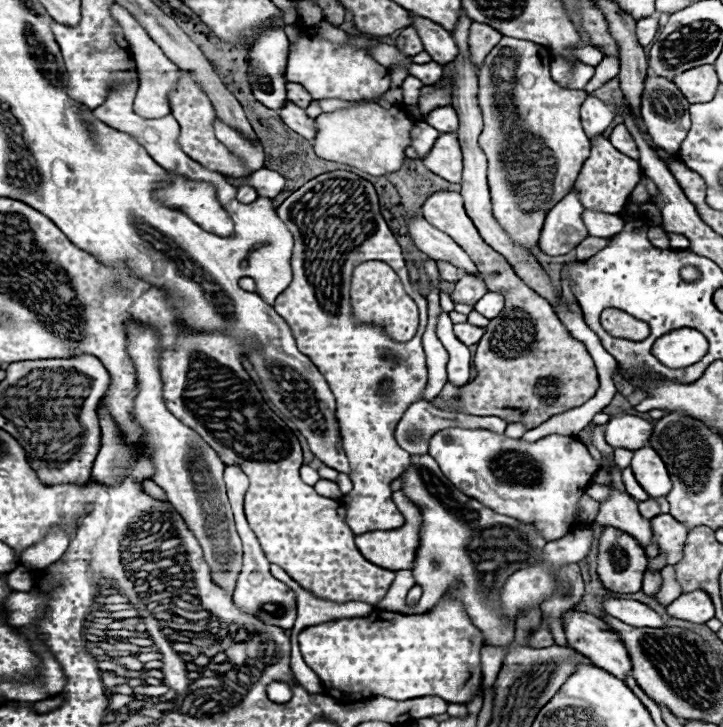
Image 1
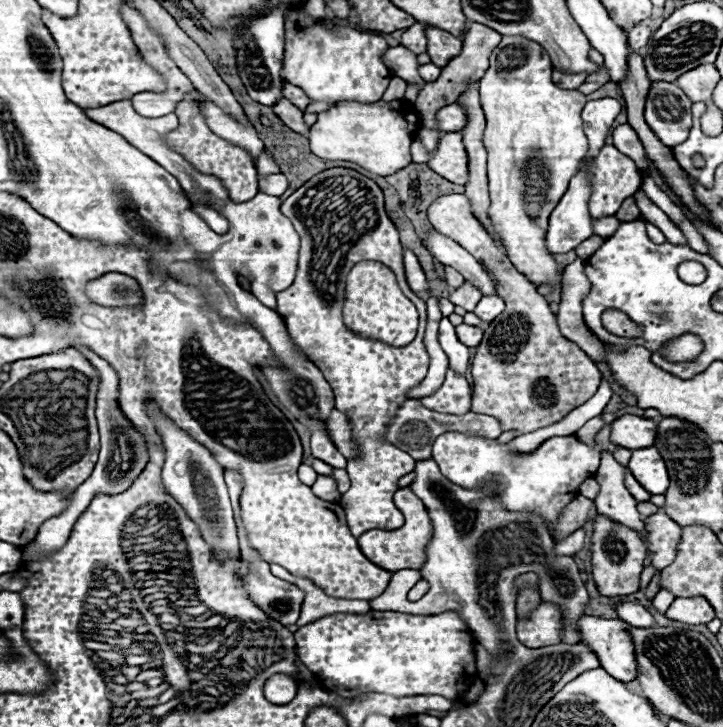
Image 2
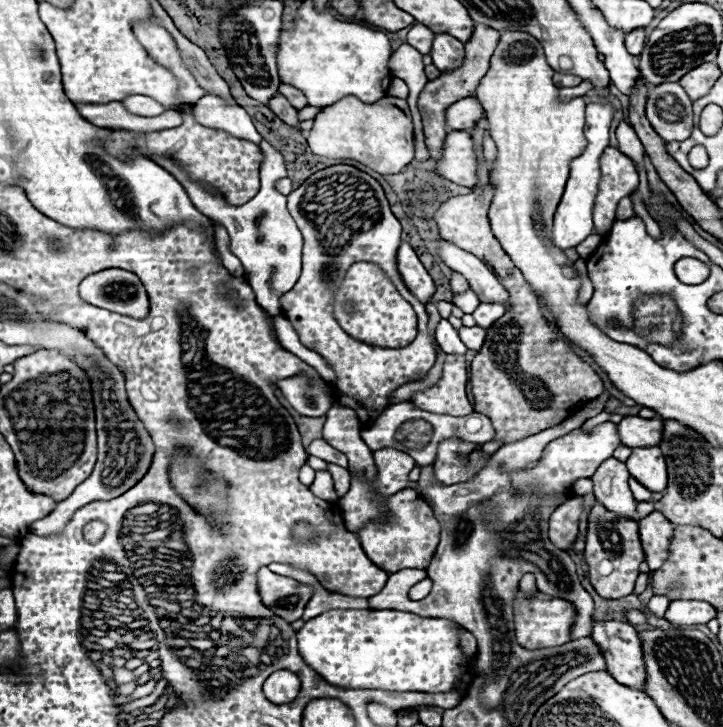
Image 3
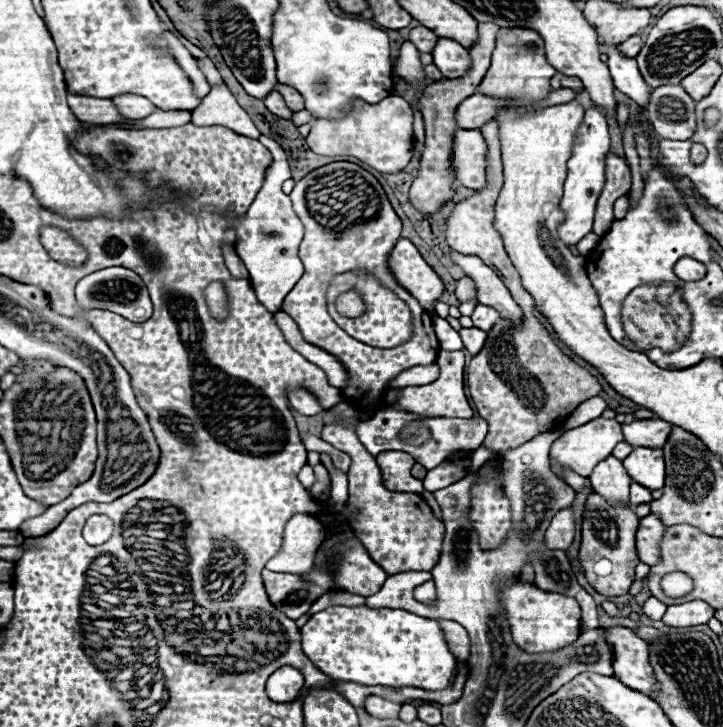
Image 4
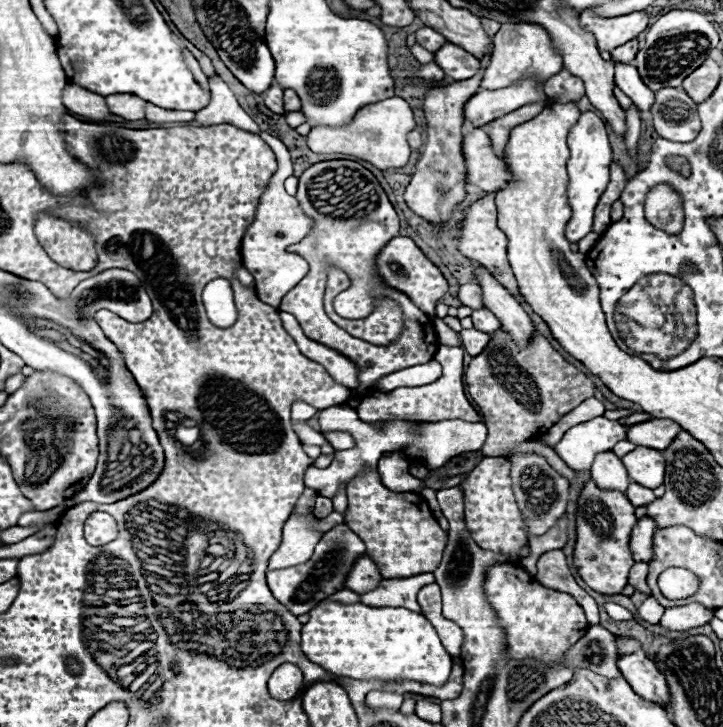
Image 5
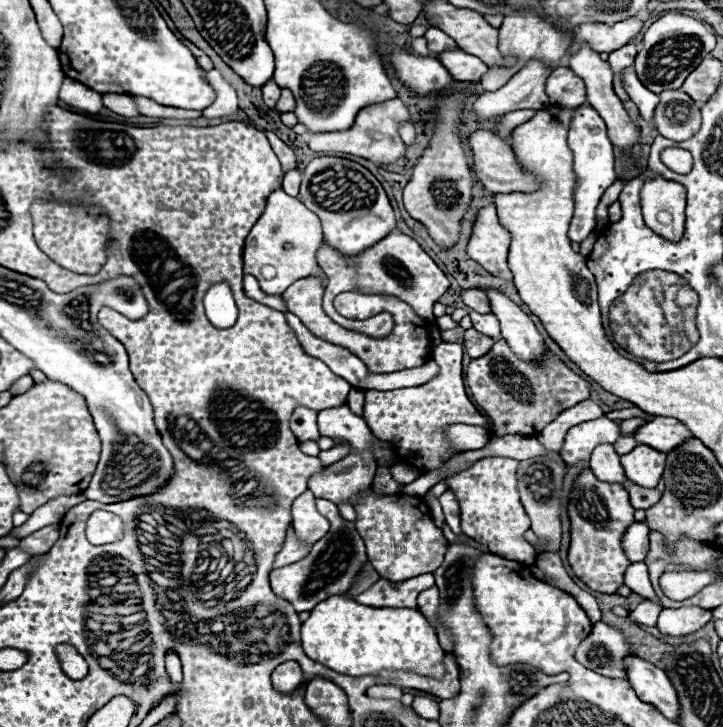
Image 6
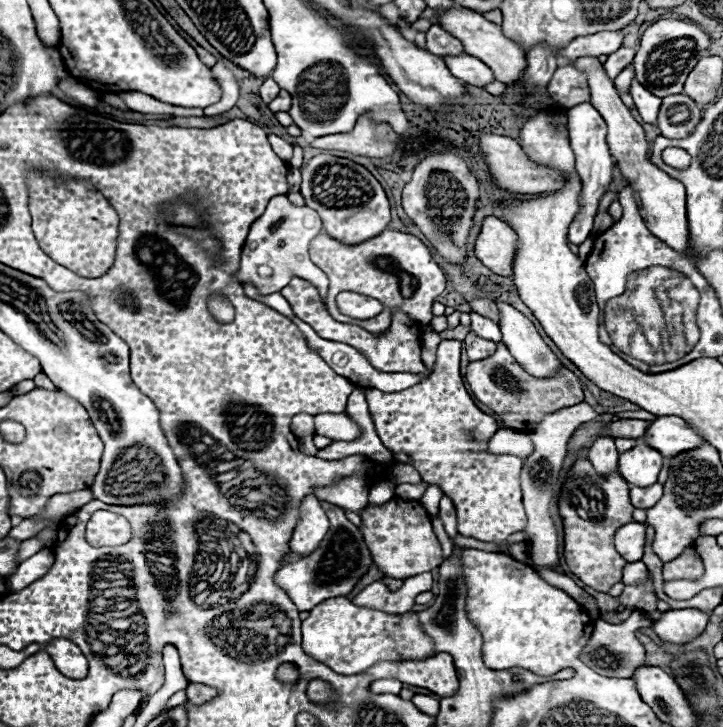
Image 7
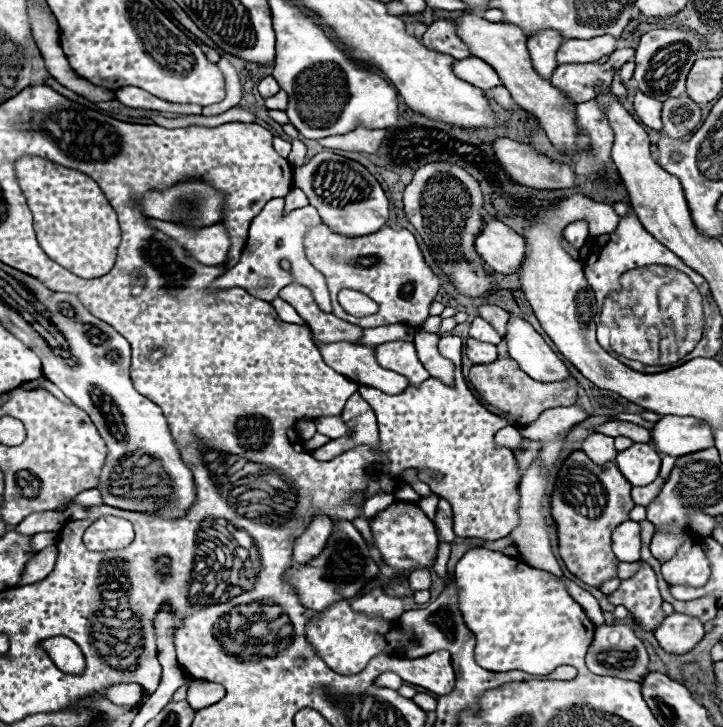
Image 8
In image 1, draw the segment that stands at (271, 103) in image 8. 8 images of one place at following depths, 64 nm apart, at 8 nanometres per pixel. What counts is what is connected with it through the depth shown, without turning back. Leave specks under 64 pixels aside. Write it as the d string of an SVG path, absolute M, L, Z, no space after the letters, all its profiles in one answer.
M288 82L286 84L286 90L288 90L288 100L294 102L296 106L300 108L308 108L308 104L312 102L312 96L308 94L308 90L300 84L294 84L294 82Z

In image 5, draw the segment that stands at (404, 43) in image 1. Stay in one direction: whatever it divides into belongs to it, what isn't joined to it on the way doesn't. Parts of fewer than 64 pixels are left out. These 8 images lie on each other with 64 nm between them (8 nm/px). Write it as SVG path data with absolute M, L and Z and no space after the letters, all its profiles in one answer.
M418 28L416 32L414 32L414 36L416 36L416 42L422 46L422 48L426 48L426 50L430 50L430 52L436 52L436 48L440 48L442 44L446 44L448 40L444 38L444 36L440 36L438 32L434 32L432 28Z

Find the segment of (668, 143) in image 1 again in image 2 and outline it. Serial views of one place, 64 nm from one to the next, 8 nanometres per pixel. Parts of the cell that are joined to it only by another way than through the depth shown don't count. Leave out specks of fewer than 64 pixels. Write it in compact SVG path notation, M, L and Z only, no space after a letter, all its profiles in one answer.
M650 84L650 92L646 96L644 106L644 118L650 130L664 146L674 148L688 138L688 132L692 128L690 106L692 102L676 84Z

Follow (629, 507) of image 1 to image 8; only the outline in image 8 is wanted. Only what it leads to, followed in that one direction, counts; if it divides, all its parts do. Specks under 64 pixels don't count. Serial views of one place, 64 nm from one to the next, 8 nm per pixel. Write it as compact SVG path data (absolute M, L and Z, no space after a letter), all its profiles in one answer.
M592 434L592 436L588 436L584 440L582 450L598 466L604 466L608 462L614 462L616 460L616 454L618 454L616 448L614 448L614 438L604 436L604 434Z

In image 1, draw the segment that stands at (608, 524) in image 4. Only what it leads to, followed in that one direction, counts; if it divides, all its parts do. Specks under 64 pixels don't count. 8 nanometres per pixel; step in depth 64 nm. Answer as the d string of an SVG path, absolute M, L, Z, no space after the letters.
M602 528L598 542L598 576L608 590L632 594L642 590L646 556L638 542L616 528Z

